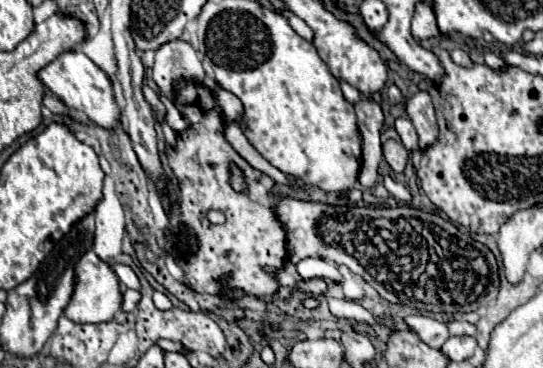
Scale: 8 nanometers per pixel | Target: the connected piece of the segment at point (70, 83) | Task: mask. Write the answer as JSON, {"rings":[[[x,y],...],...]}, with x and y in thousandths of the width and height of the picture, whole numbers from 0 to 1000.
{"rings":[[[125,139],[107,149],[99,166],[92,166],[70,209],[88,236],[92,253],[110,264],[125,291],[151,302],[169,334],[177,334],[188,351],[214,351],[221,340],[221,291],[206,253],[206,220],[199,204],[151,139]]]}

